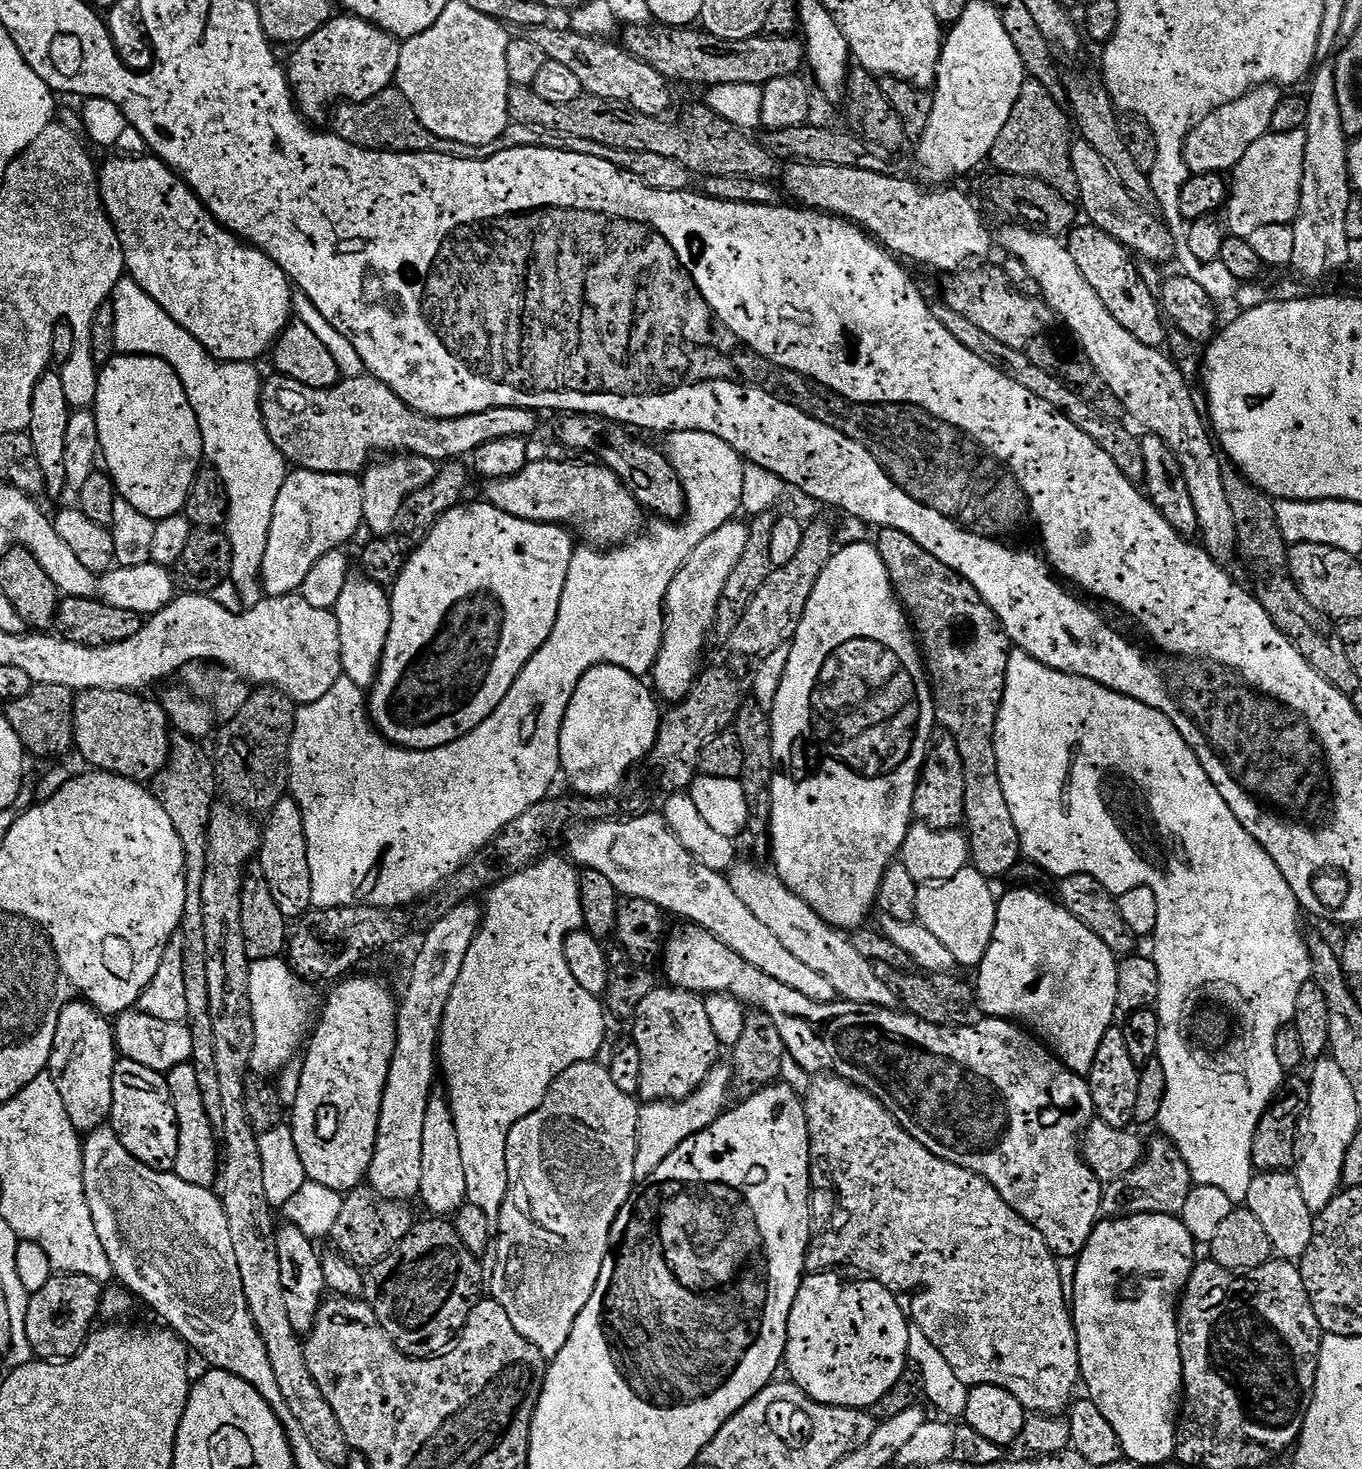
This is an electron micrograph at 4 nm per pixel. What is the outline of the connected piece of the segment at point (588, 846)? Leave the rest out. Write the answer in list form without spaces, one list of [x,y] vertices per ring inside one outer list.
[[[663,815],[632,816],[629,820],[616,819],[588,822],[575,829],[577,832],[568,840],[569,853],[567,852],[573,865],[606,874],[606,879],[615,886],[621,897],[646,898],[646,902],[654,902],[669,917],[681,916],[681,921],[704,928],[710,934],[717,936],[727,948],[734,950],[734,954],[750,962],[750,966],[782,982],[782,986],[790,986],[790,990],[798,990],[798,994],[806,994],[806,998],[814,1002],[830,1004],[837,999],[834,986],[830,986],[828,979],[822,978],[822,974],[815,972],[812,967],[798,962],[798,958],[794,958],[794,954],[790,954],[790,950],[786,950],[786,946],[778,942],[778,937],[759,918],[754,918],[754,913],[740,901],[738,894],[734,894],[727,875],[710,870],[695,860],[690,850],[686,850],[682,842],[678,842],[671,826],[664,821]]]

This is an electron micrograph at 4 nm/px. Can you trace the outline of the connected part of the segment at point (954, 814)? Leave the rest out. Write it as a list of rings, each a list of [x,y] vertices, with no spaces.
[[[937,726],[930,734],[928,753],[924,755],[920,781],[916,783],[914,790],[913,817],[931,828],[959,829],[964,824],[965,798],[966,782],[962,754],[958,754],[958,742],[954,742],[954,734],[950,734],[950,730]]]

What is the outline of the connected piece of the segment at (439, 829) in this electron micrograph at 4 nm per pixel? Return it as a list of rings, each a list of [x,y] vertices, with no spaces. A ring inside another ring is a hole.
[[[669,432],[666,440],[668,440],[666,455],[680,476],[686,494],[688,511],[684,519],[677,524],[659,518],[653,519],[646,528],[646,532],[652,536],[637,535],[635,538],[629,539],[627,544],[611,550],[580,546],[573,551],[570,558],[570,574],[566,578],[566,586],[562,590],[562,602],[558,610],[558,618],[554,622],[554,630],[550,630],[550,638],[546,638],[546,642],[542,642],[542,646],[530,658],[530,662],[526,662],[526,666],[522,670],[522,674],[518,674],[514,686],[510,686],[510,694],[506,694],[506,698],[502,698],[502,702],[498,702],[498,710],[494,710],[494,714],[490,714],[490,718],[486,718],[486,722],[482,722],[474,730],[470,730],[470,734],[466,734],[461,740],[455,740],[446,746],[438,746],[434,750],[414,752],[410,748],[400,748],[377,732],[375,724],[370,719],[365,689],[354,686],[354,682],[350,682],[350,678],[345,675],[341,676],[338,682],[334,682],[334,686],[330,686],[329,692],[322,694],[322,698],[318,698],[318,702],[310,702],[297,707],[294,734],[288,755],[288,786],[291,799],[295,800],[297,806],[302,810],[302,822],[306,826],[313,909],[355,908],[357,904],[367,904],[369,908],[411,906],[416,901],[431,896],[475,852],[490,844],[507,824],[514,822],[514,818],[521,816],[530,806],[549,799],[551,792],[548,791],[551,790],[556,776],[558,780],[561,775],[560,727],[566,718],[570,698],[574,698],[574,690],[578,690],[578,682],[582,682],[582,674],[586,674],[586,670],[599,664],[613,664],[635,676],[647,677],[656,664],[660,647],[664,641],[664,599],[670,590],[670,582],[674,582],[674,578],[678,574],[678,570],[682,570],[686,558],[690,558],[690,554],[694,554],[698,542],[706,542],[706,538],[710,538],[710,534],[714,534],[714,530],[718,530],[718,526],[733,523],[735,516],[732,515],[739,510],[740,504],[748,511],[749,517],[772,512],[779,506],[780,499],[783,498],[784,491],[786,491],[784,480],[778,478],[778,474],[770,474],[770,470],[766,470],[762,466],[745,463],[729,444],[722,442],[722,438],[714,438],[714,434],[706,434],[705,432]]]

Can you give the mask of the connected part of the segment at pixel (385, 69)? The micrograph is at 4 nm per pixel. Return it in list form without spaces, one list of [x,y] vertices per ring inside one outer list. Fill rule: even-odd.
[[[333,15],[332,20],[318,30],[318,34],[310,34],[310,38],[295,45],[293,52],[296,53],[286,64],[288,85],[292,87],[301,116],[309,122],[324,120],[327,116],[329,119],[330,109],[337,102],[361,104],[393,87],[400,45],[397,37],[362,18]]]

